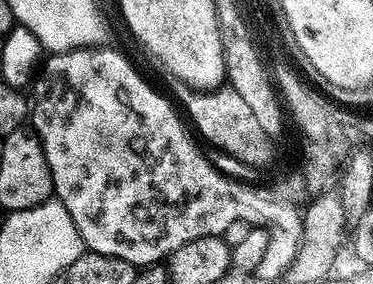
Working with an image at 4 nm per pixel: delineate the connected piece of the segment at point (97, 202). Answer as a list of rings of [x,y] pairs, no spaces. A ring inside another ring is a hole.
[[[109,48],[72,49],[66,53],[55,53],[44,58],[43,68],[39,73],[41,90],[37,93],[37,102],[34,100],[31,105],[31,125],[33,121],[31,129],[38,140],[41,141],[42,151],[45,152],[45,159],[53,180],[53,191],[56,200],[61,201],[63,207],[67,207],[67,211],[79,231],[84,248],[91,253],[123,259],[127,263],[138,267],[148,267],[172,258],[173,253],[179,251],[179,247],[183,247],[195,239],[200,237],[220,237],[228,234],[228,229],[232,225],[236,226],[242,217],[245,217],[245,213],[253,213],[253,209],[257,209],[257,205],[261,205],[261,201],[265,201],[265,197],[261,197],[261,193],[249,193],[249,183],[239,183],[232,181],[229,177],[224,177],[197,150],[196,143],[189,138],[190,130],[187,128],[186,122],[184,120],[181,122],[177,118],[176,111],[173,110],[174,102],[168,96],[165,98],[163,94],[156,93],[137,74],[136,67],[119,50]]]

